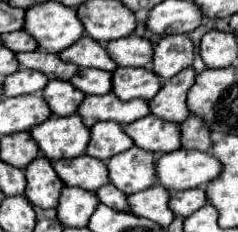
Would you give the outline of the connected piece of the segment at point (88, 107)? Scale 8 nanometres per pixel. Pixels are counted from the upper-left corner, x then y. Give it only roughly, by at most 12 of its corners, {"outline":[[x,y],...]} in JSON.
{"outline":[[113,93],[87,95],[77,107],[87,127],[127,125],[149,115],[143,99]]}

